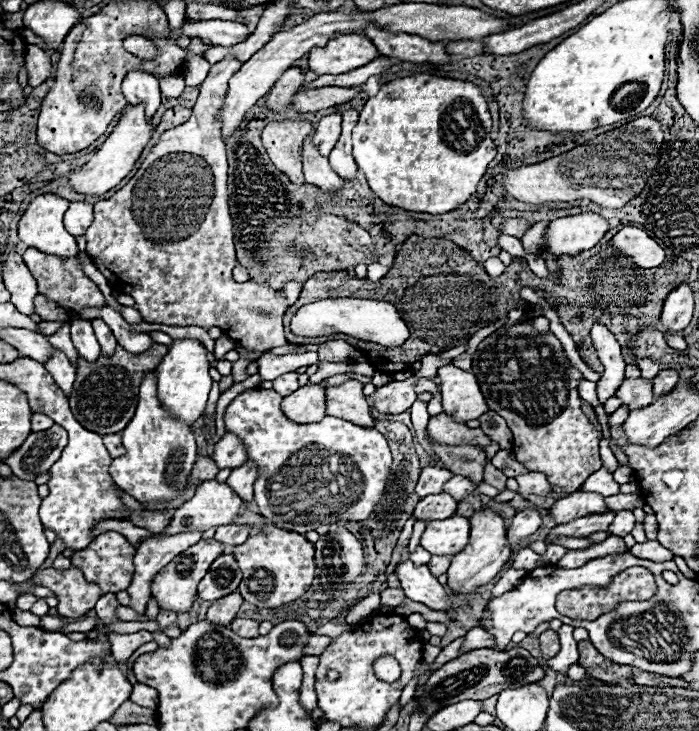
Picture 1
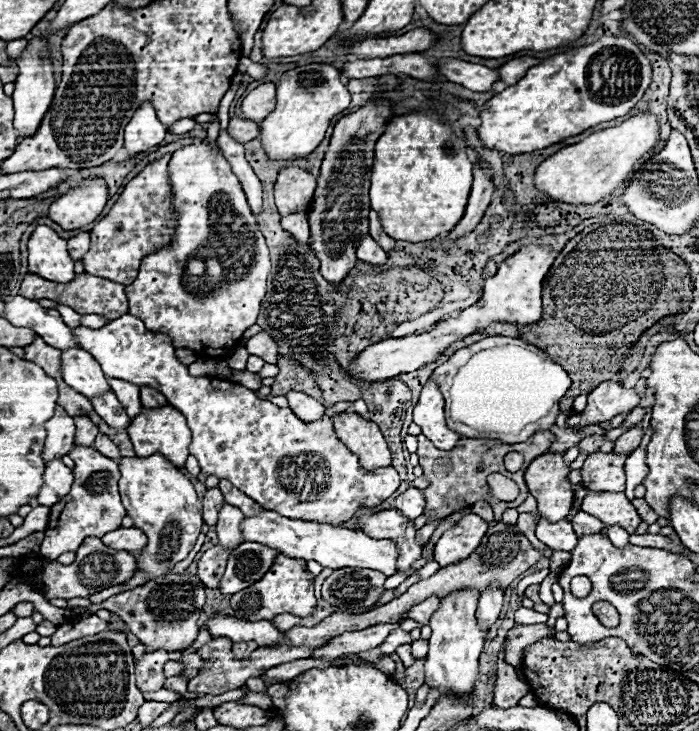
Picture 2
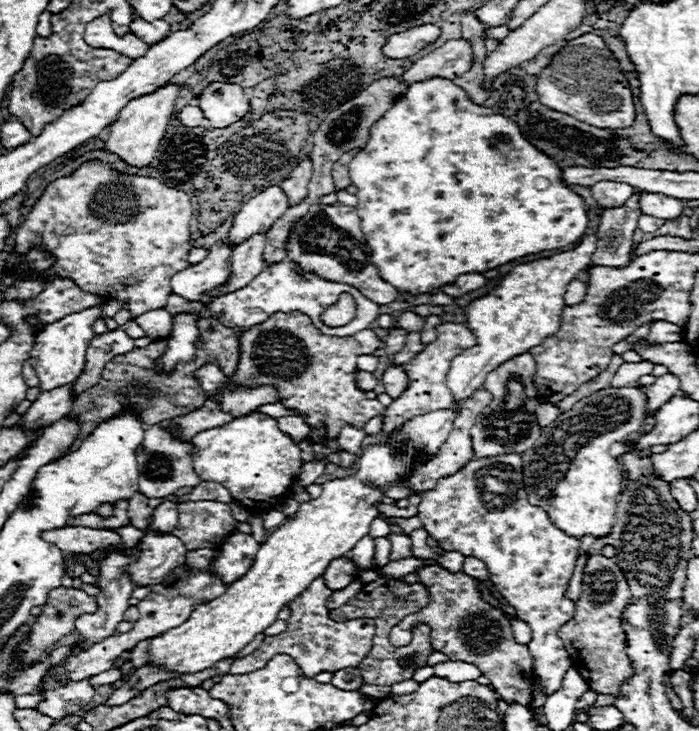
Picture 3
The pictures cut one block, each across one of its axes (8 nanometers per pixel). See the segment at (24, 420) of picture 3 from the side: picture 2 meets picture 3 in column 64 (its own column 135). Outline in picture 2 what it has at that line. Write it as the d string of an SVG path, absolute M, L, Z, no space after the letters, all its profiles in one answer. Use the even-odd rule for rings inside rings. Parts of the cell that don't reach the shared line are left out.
M108 378L108 384L110 388L114 390L114 394L118 396L120 404L126 408L128 416L138 416L140 410L142 410L142 404L140 404L140 388L138 386L132 386L130 382L122 382L118 378Z

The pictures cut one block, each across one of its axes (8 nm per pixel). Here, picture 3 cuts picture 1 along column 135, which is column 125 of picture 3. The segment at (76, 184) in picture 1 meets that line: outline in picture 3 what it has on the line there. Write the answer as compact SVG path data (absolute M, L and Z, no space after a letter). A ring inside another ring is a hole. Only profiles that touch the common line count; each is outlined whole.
M166 84L164 88L158 88L152 94L130 100L120 110L118 120L110 126L110 134L108 134L108 140L104 142L104 150L116 154L128 166L136 166L136 168L148 166L150 160L154 158L156 150L158 150L158 142L162 140L166 126L168 126L168 120L174 112L174 102L178 98L178 90L180 88L174 86L174 84Z

